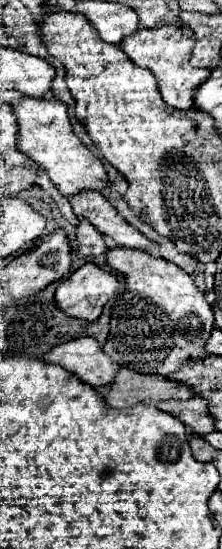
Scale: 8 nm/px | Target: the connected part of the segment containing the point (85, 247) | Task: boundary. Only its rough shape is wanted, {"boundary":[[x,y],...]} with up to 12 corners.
{"boundary":[[87,220],[77,226],[79,254],[87,258],[107,250],[105,236]]}

